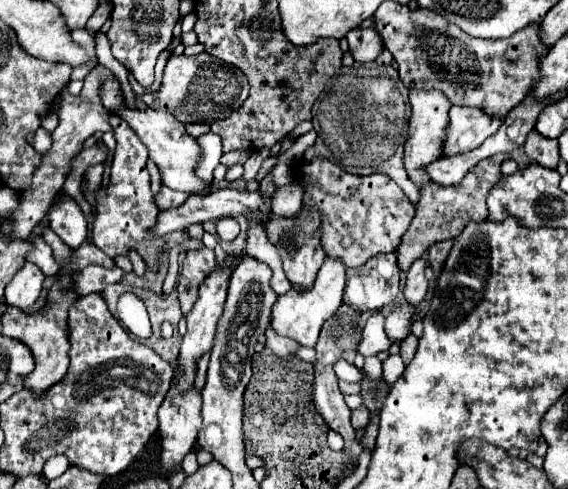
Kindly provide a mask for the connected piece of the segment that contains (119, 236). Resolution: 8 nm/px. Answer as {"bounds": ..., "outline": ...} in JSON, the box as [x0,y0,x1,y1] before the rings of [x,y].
{"bounds":[92,114,164,268],"outline":[[[116,114],[110,116],[110,126],[116,134],[116,150],[114,160],[110,166],[110,184],[108,188],[96,190],[98,212],[92,224],[92,242],[106,252],[110,258],[116,254],[126,254],[130,248],[136,248],[140,256],[150,262],[152,268],[158,266],[158,254],[164,250],[162,238],[148,238],[148,228],[156,224],[158,206],[154,204],[152,190],[150,190],[150,176],[146,170],[148,152],[146,146],[140,142],[136,132]]]}

